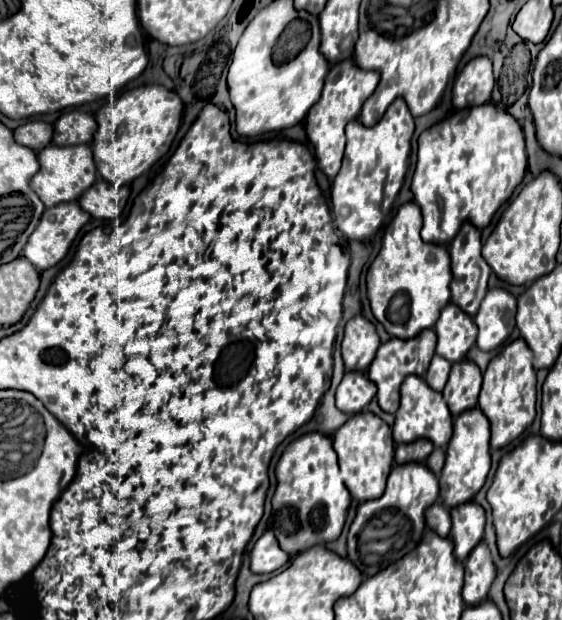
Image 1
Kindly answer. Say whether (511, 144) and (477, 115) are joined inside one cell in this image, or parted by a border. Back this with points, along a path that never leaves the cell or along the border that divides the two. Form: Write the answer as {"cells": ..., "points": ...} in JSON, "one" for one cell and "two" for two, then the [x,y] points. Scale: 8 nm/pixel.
{"cells":"one","points":[[506,134]]}

